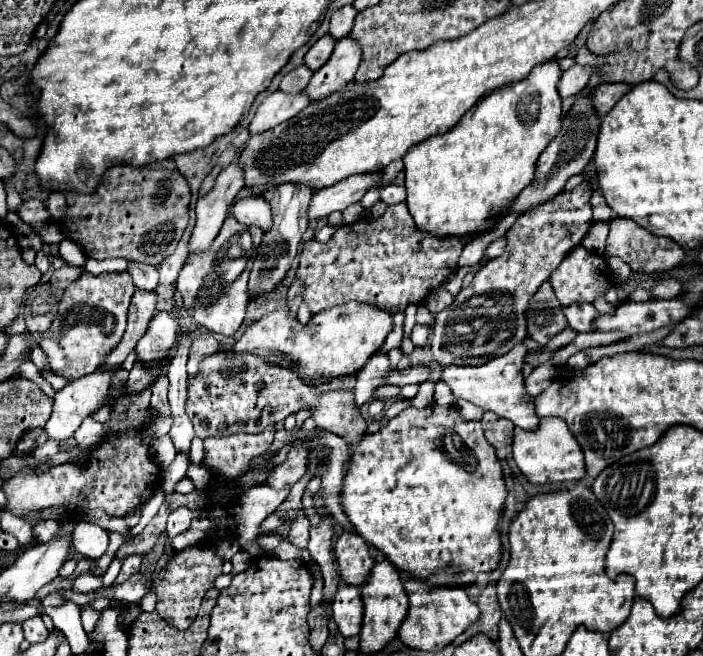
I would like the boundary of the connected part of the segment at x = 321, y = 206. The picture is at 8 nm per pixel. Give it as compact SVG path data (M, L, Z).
M367 172L367 174L359 174L355 178L337 182L335 186L313 192L309 208L307 208L309 222L327 218L335 210L345 210L349 204L359 202L367 188L377 186L377 184L379 184L379 172L371 172L371 174Z

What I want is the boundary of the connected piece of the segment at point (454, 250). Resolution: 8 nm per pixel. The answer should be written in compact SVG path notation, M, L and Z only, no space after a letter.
M401 202L395 206L387 206L385 214L379 218L365 216L357 224L341 226L325 244L317 240L305 242L303 252L299 256L299 268L295 278L301 280L305 286L301 296L303 296L303 304L311 310L311 314L317 314L335 304L339 306L351 300L369 302L385 312L397 314L397 312L405 312L407 304L411 302L421 304L431 292L435 292L449 280L449 276L459 268L457 262L465 244L467 242L463 238L451 238L451 236L439 238L419 230L407 210L407 202Z

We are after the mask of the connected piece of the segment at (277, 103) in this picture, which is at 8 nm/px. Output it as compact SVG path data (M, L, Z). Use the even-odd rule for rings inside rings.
M275 90L259 104L257 114L249 124L249 130L251 130L251 134L259 134L263 130L275 128L281 122L285 122L285 120L293 118L295 114L299 114L309 104L311 104L311 98L305 90L301 90L297 94Z

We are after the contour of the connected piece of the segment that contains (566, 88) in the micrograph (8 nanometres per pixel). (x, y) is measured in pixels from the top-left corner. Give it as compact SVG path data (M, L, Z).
M573 64L569 70L565 70L561 80L559 80L561 98L569 98L569 96L585 90L591 74L593 74L593 68L591 66L581 66L581 64Z

